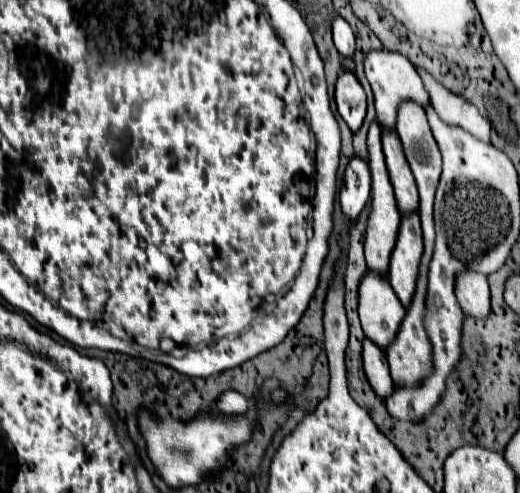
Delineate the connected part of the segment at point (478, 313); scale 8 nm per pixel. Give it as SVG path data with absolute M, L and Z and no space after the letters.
M463 270L457 276L455 282L455 294L457 300L465 312L465 316L471 318L487 318L491 312L491 294L487 276L471 270Z

